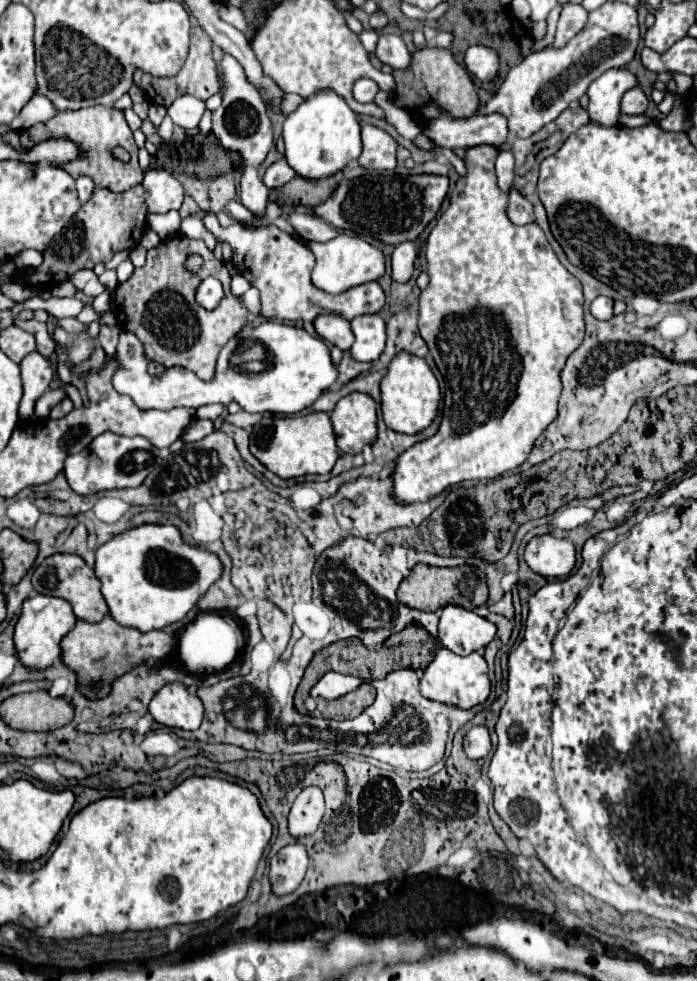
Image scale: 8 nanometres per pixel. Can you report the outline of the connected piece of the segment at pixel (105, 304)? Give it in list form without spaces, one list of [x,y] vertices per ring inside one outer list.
[[[106,289],[102,295],[98,295],[98,297],[94,299],[94,311],[96,311],[96,313],[104,313],[104,311],[110,309],[110,303],[112,303],[112,291]]]

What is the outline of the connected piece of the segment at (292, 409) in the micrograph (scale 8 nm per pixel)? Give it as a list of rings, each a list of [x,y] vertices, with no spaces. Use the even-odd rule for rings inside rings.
[[[268,319],[258,327],[244,327],[232,337],[220,351],[216,377],[212,381],[202,381],[184,367],[170,367],[162,377],[150,377],[144,347],[138,337],[128,331],[120,331],[116,357],[120,361],[120,371],[112,377],[114,389],[132,397],[140,409],[168,411],[180,405],[198,409],[208,403],[228,405],[230,401],[236,401],[248,413],[294,415],[310,407],[338,377],[338,371],[330,361],[330,349],[320,337],[276,319]]]

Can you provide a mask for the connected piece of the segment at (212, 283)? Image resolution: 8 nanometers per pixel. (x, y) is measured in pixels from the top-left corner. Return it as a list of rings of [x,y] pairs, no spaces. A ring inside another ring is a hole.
[[[208,277],[202,281],[202,285],[196,291],[196,299],[202,307],[206,309],[214,309],[222,299],[220,297],[220,283],[214,277]]]

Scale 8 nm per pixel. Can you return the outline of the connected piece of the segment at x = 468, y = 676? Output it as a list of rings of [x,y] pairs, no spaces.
[[[440,649],[434,657],[434,661],[424,669],[420,679],[420,691],[424,697],[456,705],[460,709],[470,709],[478,703],[484,703],[490,695],[490,677],[488,677],[488,665],[484,661],[484,655],[474,651],[470,655],[456,655],[450,649]]]

